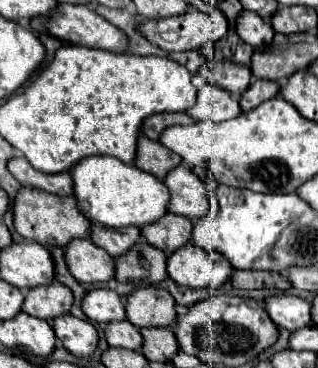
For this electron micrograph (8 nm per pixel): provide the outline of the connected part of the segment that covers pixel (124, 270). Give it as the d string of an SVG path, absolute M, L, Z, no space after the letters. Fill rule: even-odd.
M141 239L127 255L115 257L115 279L133 285L157 285L167 277L165 267L167 255Z

